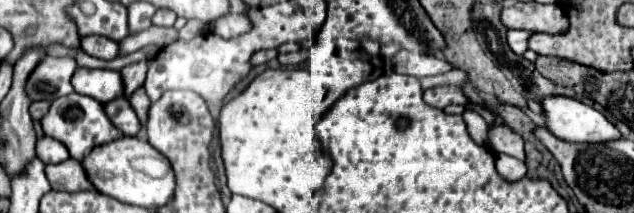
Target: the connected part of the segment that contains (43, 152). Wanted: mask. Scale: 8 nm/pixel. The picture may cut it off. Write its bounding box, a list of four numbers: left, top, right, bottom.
[37,136,69,164]

